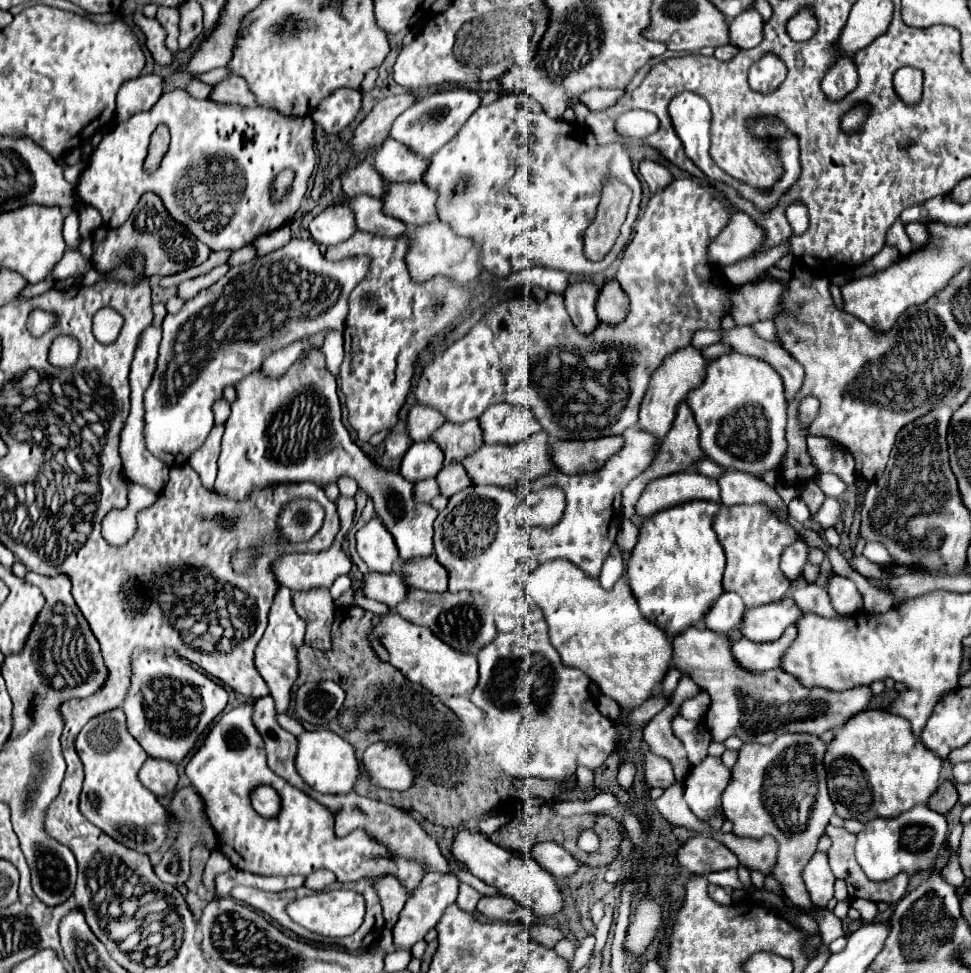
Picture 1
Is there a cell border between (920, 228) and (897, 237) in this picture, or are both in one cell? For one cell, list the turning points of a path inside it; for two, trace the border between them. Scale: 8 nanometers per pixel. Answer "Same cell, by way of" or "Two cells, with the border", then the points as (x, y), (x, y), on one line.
Two cells, with the border (905, 225), (905, 230), (909, 238), (911, 239), (911, 242), (913, 243), (913, 245), (916, 245), (916, 247)

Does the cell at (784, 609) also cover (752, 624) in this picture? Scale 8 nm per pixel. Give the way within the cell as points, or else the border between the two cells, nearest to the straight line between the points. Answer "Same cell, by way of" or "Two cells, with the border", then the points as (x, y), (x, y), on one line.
Same cell, by way of (766, 615)

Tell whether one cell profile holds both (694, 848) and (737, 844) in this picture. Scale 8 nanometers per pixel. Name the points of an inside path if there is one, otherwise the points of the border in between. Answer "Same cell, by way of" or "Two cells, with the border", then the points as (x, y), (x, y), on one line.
Two cells, with the border (712, 835), (714, 838), (717, 838), (720, 842), (723, 842), (725, 845), (729, 846), (732, 852), (737, 853), (738, 860), (741, 861), (741, 864)

